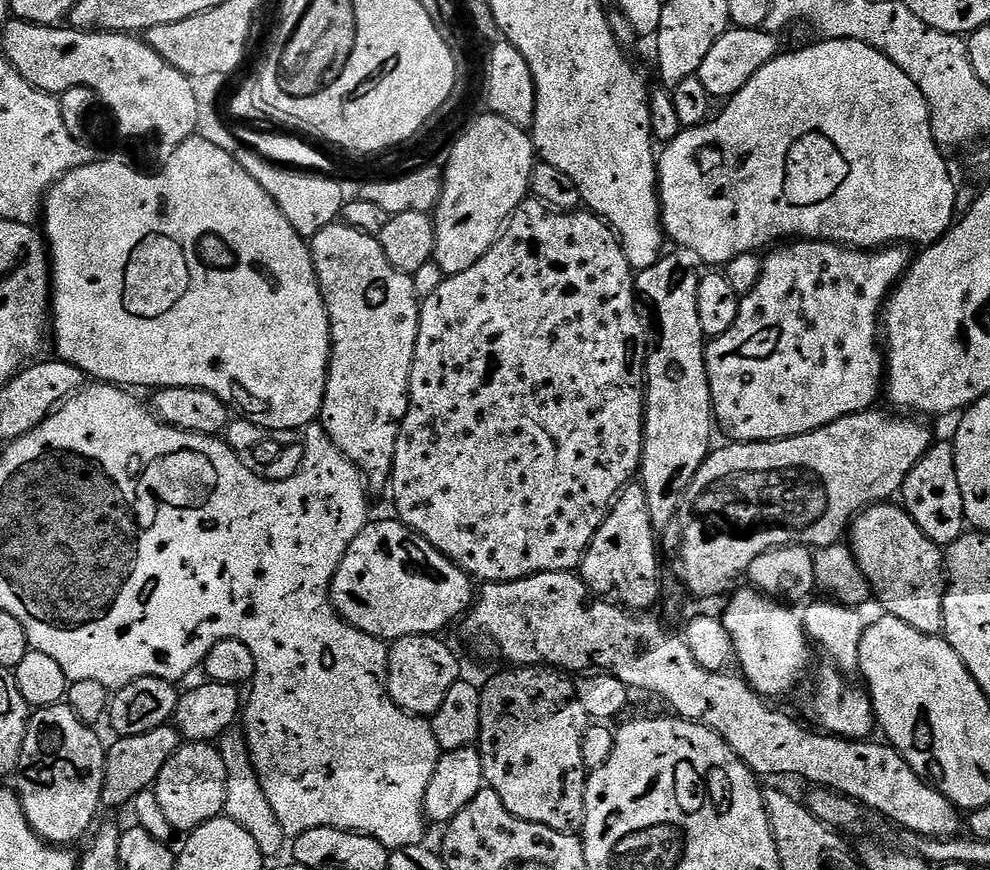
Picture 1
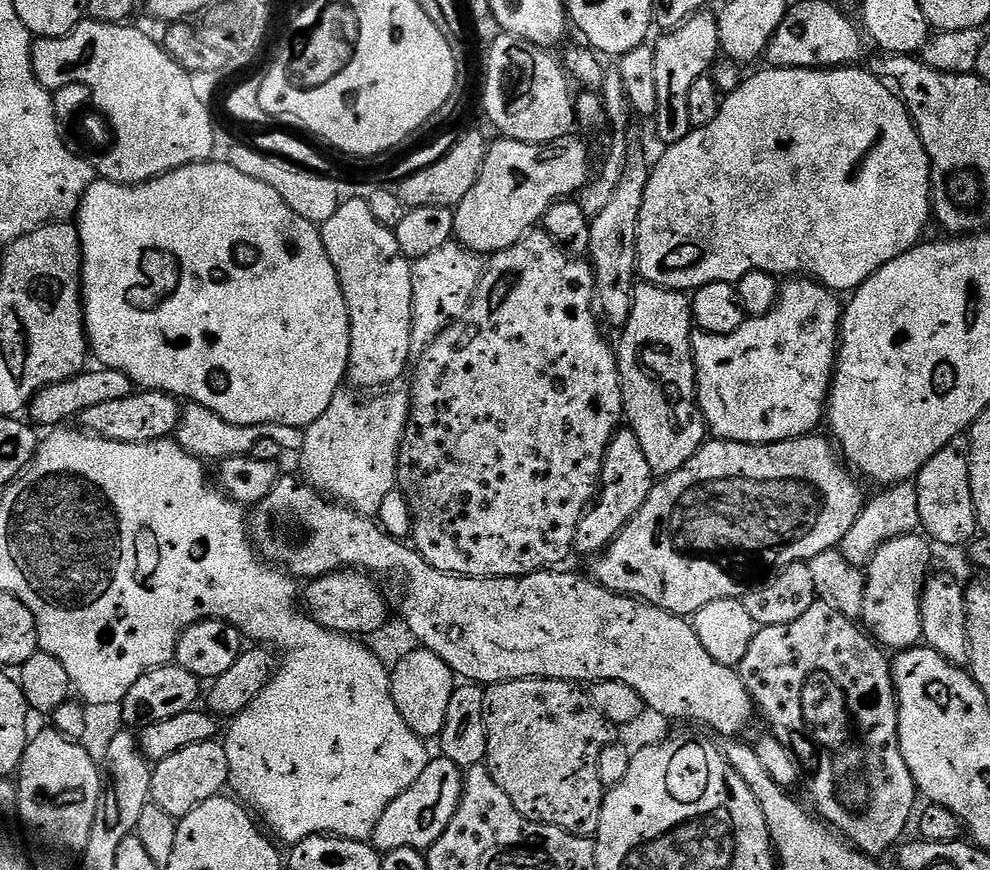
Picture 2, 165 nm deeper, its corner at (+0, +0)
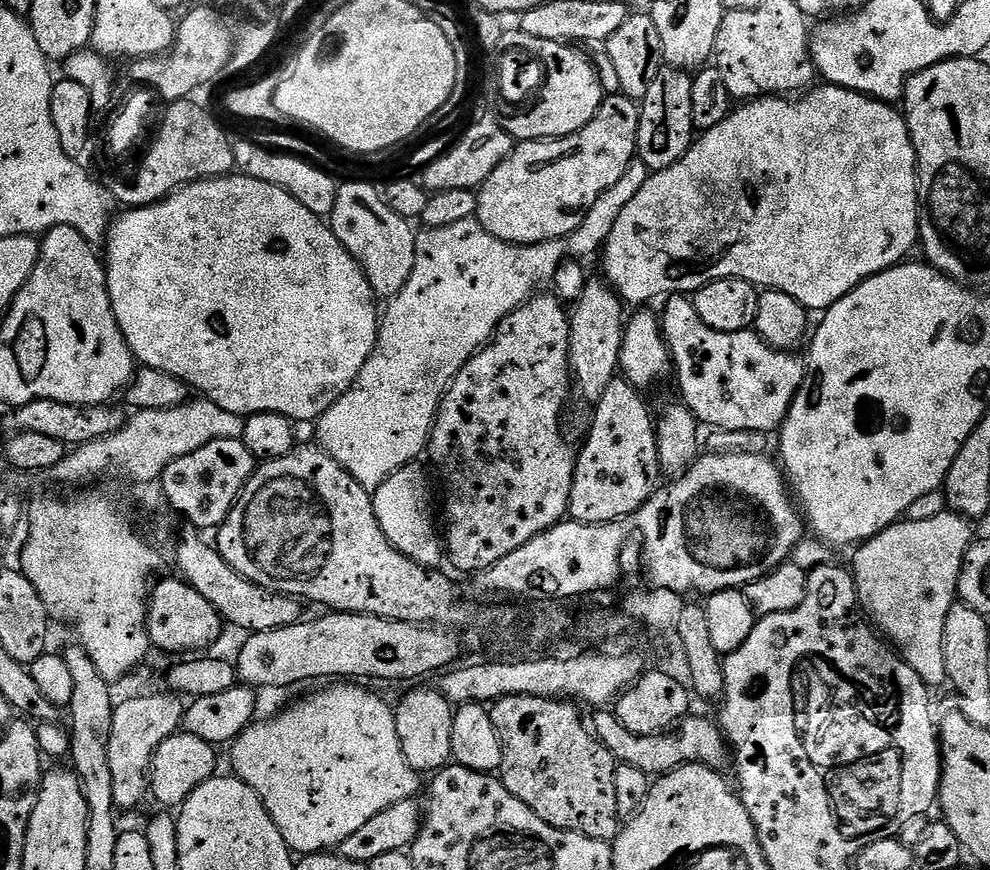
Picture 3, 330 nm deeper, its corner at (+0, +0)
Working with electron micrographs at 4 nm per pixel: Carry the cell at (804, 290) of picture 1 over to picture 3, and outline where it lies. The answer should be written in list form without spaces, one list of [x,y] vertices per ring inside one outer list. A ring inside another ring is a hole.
[[[677,294],[667,301],[662,314],[662,331],[668,351],[672,354],[674,380],[680,383],[683,403],[687,404],[692,415],[701,425],[721,428],[724,432],[772,432],[775,433],[784,423],[786,414],[804,381],[805,361],[796,354],[772,354],[760,356],[760,352],[739,335],[731,332],[715,332],[698,318],[691,299]]]

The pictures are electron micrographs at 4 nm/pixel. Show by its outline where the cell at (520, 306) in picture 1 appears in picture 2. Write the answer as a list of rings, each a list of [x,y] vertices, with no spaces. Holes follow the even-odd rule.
[[[533,230],[527,232],[518,242],[514,242],[514,246],[510,246],[506,250],[495,253],[491,257],[492,260],[487,261],[486,267],[483,269],[480,277],[480,285],[476,287],[476,293],[472,295],[472,304],[461,315],[459,320],[452,321],[443,332],[438,334],[438,338],[434,338],[434,342],[430,342],[427,348],[419,353],[418,359],[414,364],[414,372],[416,368],[416,377],[412,380],[412,388],[410,387],[410,415],[408,425],[404,431],[404,441],[400,443],[400,457],[398,458],[398,466],[396,467],[396,482],[399,491],[404,493],[408,509],[412,515],[412,534],[410,537],[411,543],[414,545],[420,556],[428,563],[431,568],[438,570],[450,576],[474,576],[477,578],[495,578],[497,576],[529,576],[535,572],[555,569],[569,555],[573,555],[576,547],[576,531],[578,530],[578,522],[583,518],[585,512],[588,511],[590,505],[595,501],[598,495],[600,486],[600,475],[602,474],[602,466],[604,465],[604,455],[612,441],[612,435],[621,427],[624,415],[624,399],[622,398],[622,386],[620,385],[620,368],[616,364],[616,354],[613,345],[608,345],[604,341],[604,336],[600,333],[601,325],[598,323],[597,313],[594,311],[593,300],[596,297],[596,282],[593,267],[587,259],[573,258],[560,247],[559,244],[553,242],[548,237],[547,232],[543,230]]]

